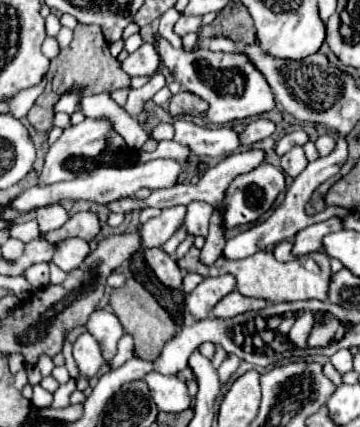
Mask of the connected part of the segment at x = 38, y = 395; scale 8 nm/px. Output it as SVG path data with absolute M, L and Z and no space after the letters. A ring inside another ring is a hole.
M36 385L34 387L32 405L36 405L36 407L50 407L52 405L52 395L48 391L44 391L40 385Z

